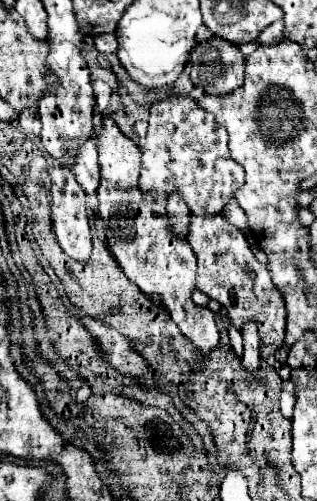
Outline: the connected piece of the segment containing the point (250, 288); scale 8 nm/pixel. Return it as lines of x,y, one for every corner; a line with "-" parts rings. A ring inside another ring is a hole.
191,214
189,246
197,256
195,288
217,300
241,332
247,322
255,322
261,338
261,360
269,360
285,340
285,300
269,278
269,270
257,262
247,238
225,218
197,218

